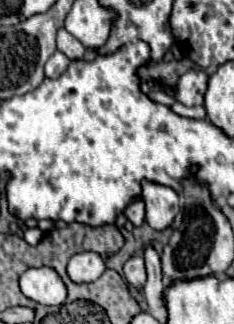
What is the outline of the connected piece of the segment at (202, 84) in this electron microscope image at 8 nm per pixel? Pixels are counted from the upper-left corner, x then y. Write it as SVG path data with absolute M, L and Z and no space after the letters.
M190 69L178 79L178 95L176 99L186 107L202 107L204 93L208 87L208 75L204 71Z

